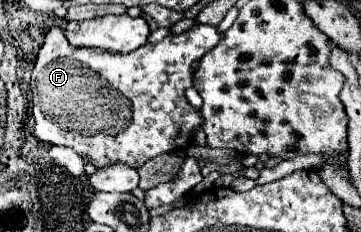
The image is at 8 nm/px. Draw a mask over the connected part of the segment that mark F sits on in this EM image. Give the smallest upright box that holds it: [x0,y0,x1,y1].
[31,25,221,169]

